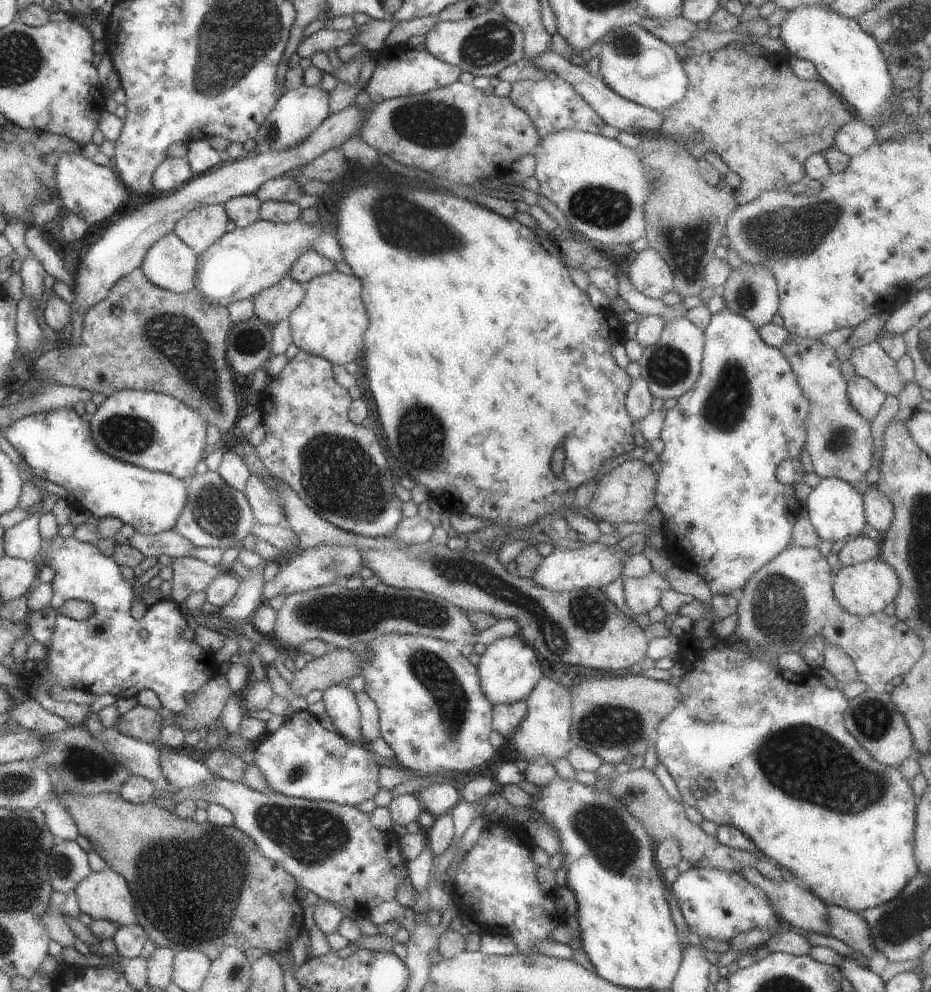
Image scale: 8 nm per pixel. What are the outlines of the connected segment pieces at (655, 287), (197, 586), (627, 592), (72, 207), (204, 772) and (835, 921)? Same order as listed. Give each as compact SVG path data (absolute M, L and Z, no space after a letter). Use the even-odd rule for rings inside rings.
M649 248L637 252L629 262L627 279L639 294L652 299L660 299L673 289L669 266L655 250Z
M176 557L171 560L173 578L171 584L170 600L177 604L181 603L189 594L203 592L205 586L217 578L230 572L225 572L219 564L208 566L206 563L192 559L191 557Z
M649 572L641 578L621 576L623 583L623 602L629 614L647 614L659 605L663 592L668 590L667 580L657 572Z
M61 154L55 162L56 191L59 196L62 209L73 212L79 216L85 224L95 224L97 220L107 220L127 200L129 192L125 186L121 186L119 178L107 166L93 164L90 159L79 154Z
M154 746L154 748L159 750L158 762L161 774L176 790L207 784L213 780L213 774L199 760L193 760L183 750L167 750L161 746Z
M828 906L828 914L825 914L825 926L827 926L827 934L823 932L825 936L829 936L841 941L843 944L847 945L851 950L863 954L867 958L872 958L873 954L877 954L877 950L873 948L871 944L871 938L869 938L869 928L865 924L865 920L861 914L841 909L835 906Z

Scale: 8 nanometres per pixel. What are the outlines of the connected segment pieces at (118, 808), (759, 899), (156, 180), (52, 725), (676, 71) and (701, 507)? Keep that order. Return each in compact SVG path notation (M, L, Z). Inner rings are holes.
M57 792L59 802L63 804L63 808L69 812L69 816L75 822L78 834L87 839L93 850L106 864L112 872L119 874L125 882L131 898L133 898L133 910L137 916L137 925L145 930L147 939L155 947L173 948L173 950L181 951L184 949L197 950L201 954L205 954L210 961L213 961L225 948L233 947L245 952L251 948L263 948L268 950L288 950L291 942L295 940L298 932L302 928L302 911L300 904L297 901L295 888L296 884L288 875L283 866L279 866L273 860L267 860L261 856L261 852L257 850L257 846L253 844L253 840L249 836L239 832L237 828L231 826L213 826L209 822L196 824L193 820L181 820L177 818L173 811L167 812L163 810L159 803L148 802L145 804L129 804L123 802L118 794L97 794L95 796L77 796L71 792Z
M689 868L675 878L671 892L677 900L685 925L698 937L730 940L751 928L770 935L783 929L765 896L747 884L747 880L739 874L729 874L725 870Z
M165 157L153 170L151 187L163 194L170 193L194 177L185 158Z
M25 700L23 704L9 710L9 719L23 726L25 730L41 730L41 732L58 732L71 729L71 724L56 715L51 715L36 702Z
M623 26L620 29L611 30L611 32L601 36L599 42L603 44L598 54L599 79L614 94L617 94L617 96L627 102L633 102L633 104L657 112L669 110L669 106L673 108L673 104L681 102L681 98L683 98L683 94L687 90L688 79L683 71L682 62L675 53L673 46L657 40L657 38L647 34L639 26Z
M724 307L717 314L711 315L702 334L704 344L699 378L690 390L677 398L675 405L669 408L663 416L661 431L659 432L659 440L663 443L663 452L658 456L660 466L656 473L654 502L655 507L663 514L661 536L665 540L665 555L683 569L699 574L707 582L707 588L711 591L711 595L736 596L743 589L749 576L758 570L759 566L769 562L775 554L779 554L787 544L790 544L791 528L793 528L795 516L801 512L802 506L795 497L794 486L776 482L774 472L777 469L777 464L783 460L793 460L793 458L799 460L800 450L803 448L806 438L803 424L809 411L809 402L807 402L803 392L799 390L785 356L777 348L764 344L754 326L743 318L739 318L737 314L733 314L731 310Z

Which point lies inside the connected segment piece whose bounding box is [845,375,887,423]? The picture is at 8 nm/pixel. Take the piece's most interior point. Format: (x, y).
(866, 399)

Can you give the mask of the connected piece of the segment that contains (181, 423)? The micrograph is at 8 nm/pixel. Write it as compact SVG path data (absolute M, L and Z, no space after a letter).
M121 390L107 396L96 407L93 415L89 416L88 424L93 444L109 458L137 466L141 470L160 471L179 479L186 479L195 474L194 467L200 461L206 446L205 422L191 408L185 408L181 402L151 391Z

